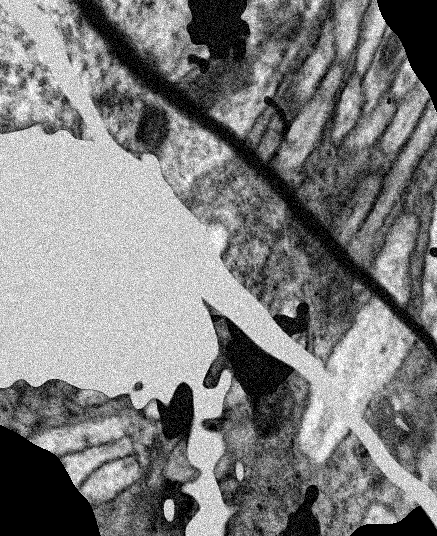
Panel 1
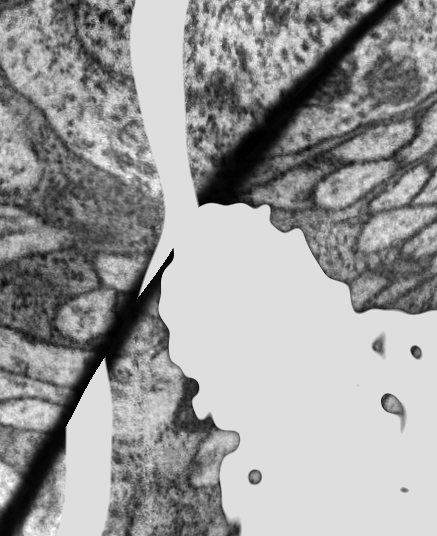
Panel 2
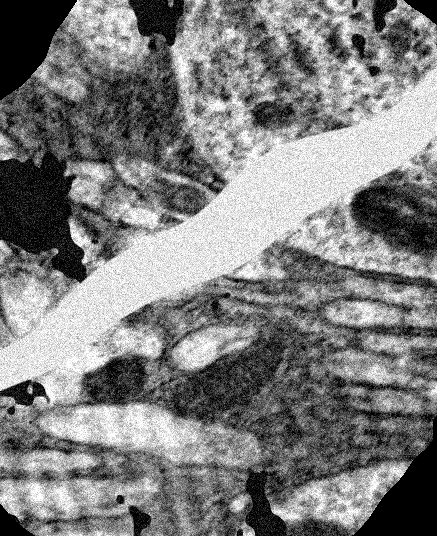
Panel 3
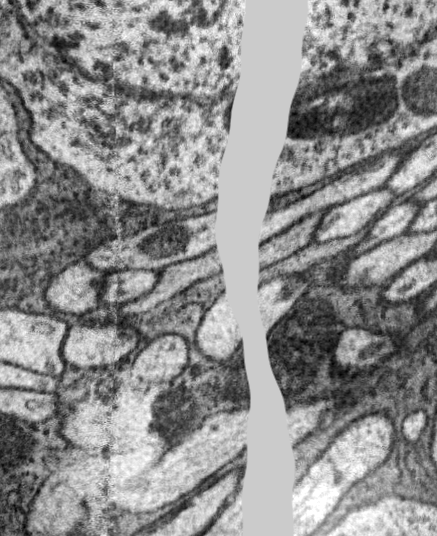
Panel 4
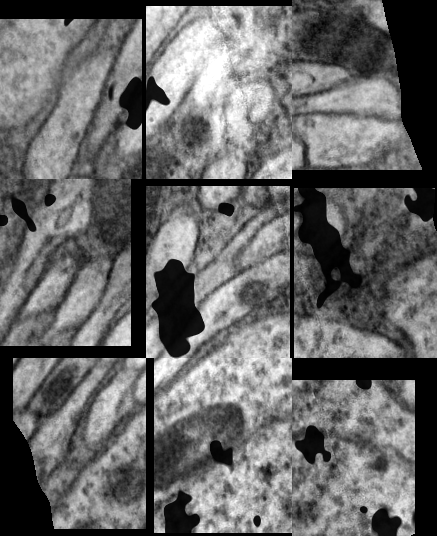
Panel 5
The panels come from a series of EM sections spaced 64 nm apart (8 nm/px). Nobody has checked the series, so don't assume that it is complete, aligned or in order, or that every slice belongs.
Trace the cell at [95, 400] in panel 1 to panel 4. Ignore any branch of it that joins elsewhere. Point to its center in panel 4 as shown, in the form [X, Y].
[76, 291]

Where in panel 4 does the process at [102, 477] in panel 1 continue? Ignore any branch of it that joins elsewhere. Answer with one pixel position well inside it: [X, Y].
[35, 408]

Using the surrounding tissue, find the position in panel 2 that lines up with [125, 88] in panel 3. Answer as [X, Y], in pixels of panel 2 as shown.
[60, 208]

